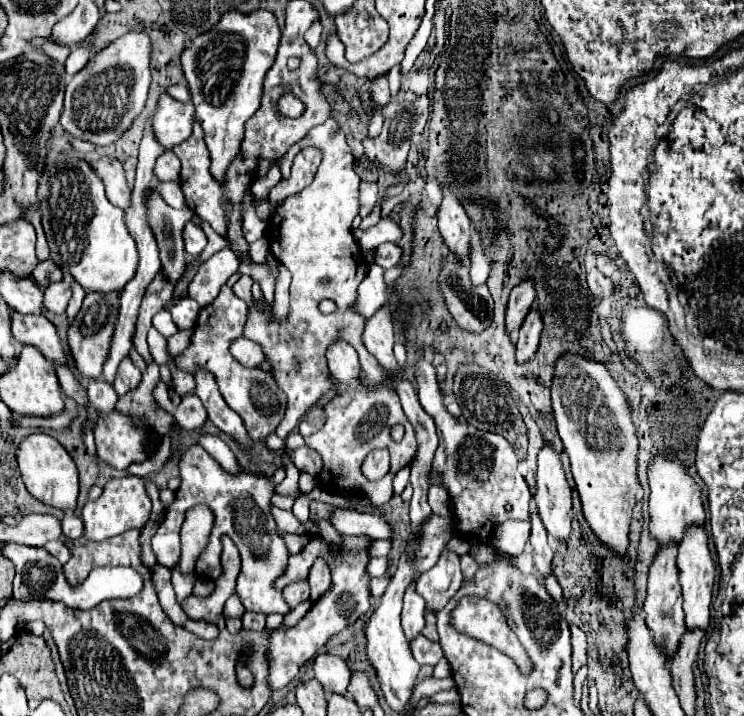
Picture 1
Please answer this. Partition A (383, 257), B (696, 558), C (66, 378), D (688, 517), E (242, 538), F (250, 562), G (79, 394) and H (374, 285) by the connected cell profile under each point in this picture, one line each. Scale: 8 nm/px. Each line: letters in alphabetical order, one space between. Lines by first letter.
A
B
C G
D
E F
H

